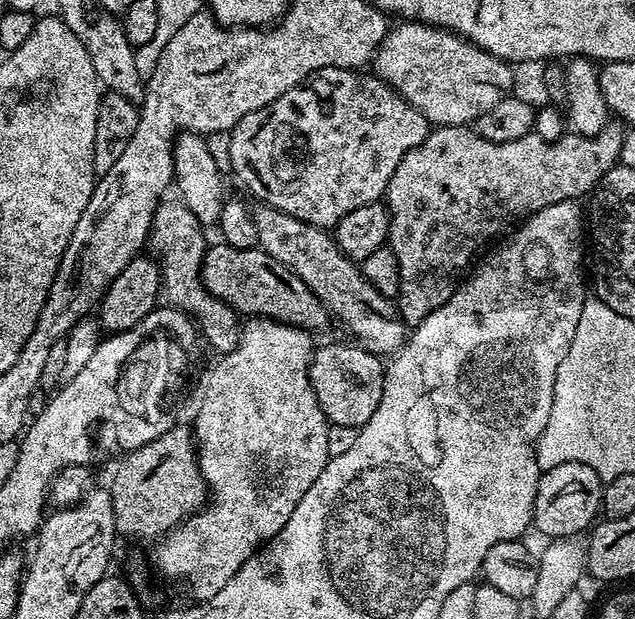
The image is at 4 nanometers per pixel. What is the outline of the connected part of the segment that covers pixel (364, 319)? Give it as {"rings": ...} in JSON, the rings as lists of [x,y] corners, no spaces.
{"rings":[[[268,203],[256,206],[253,209],[253,218],[257,228],[257,245],[264,249],[267,255],[271,255],[271,259],[279,259],[279,263],[283,263],[283,267],[295,271],[295,275],[299,275],[299,279],[303,279],[303,283],[307,283],[307,287],[311,287],[311,291],[315,291],[315,295],[325,304],[325,308],[329,310],[330,314],[336,320],[338,317],[349,328],[349,333],[353,336],[350,338],[356,344],[360,345],[362,349],[366,349],[368,353],[378,355],[396,354],[397,350],[404,346],[407,340],[407,326],[404,321],[399,319],[396,304],[379,291],[375,291],[375,287],[371,287],[371,283],[361,273],[360,264],[350,259],[326,230],[315,227],[311,223],[303,223]]]}

